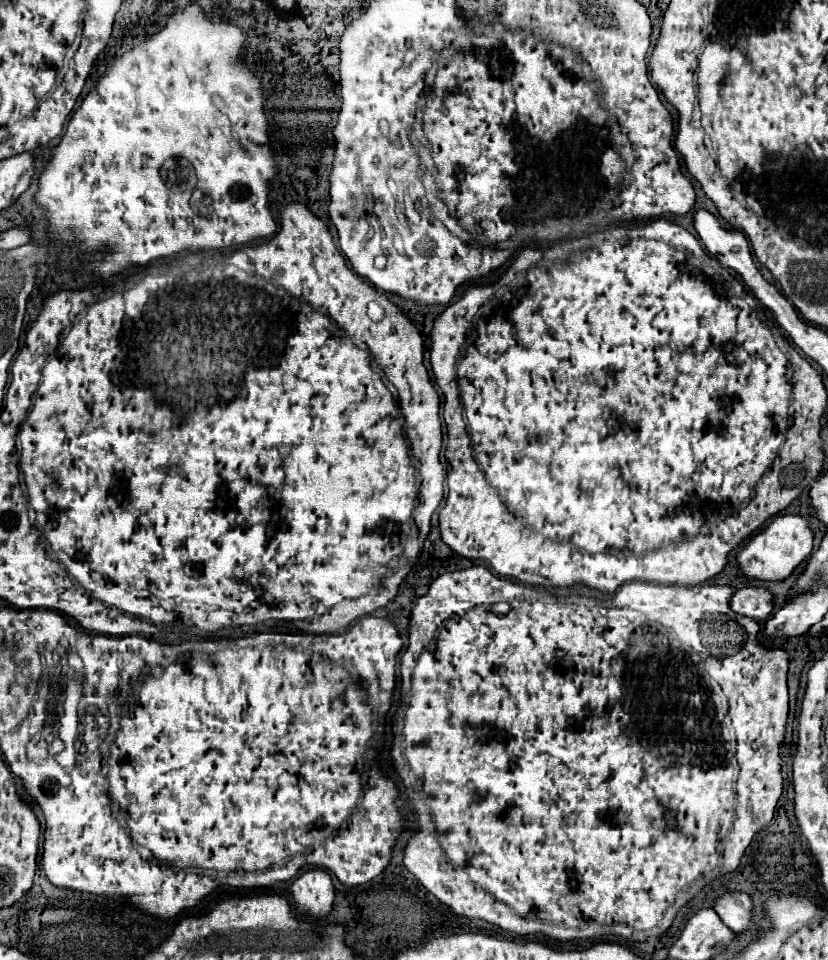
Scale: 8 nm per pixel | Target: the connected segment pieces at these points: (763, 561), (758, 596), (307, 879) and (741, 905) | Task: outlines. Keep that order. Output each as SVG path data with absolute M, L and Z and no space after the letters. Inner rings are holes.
M780 515L760 533L756 533L748 545L736 553L736 569L746 579L754 581L778 581L792 575L792 571L810 557L812 553L812 531L808 521L800 515Z
M744 587L734 591L730 599L730 609L736 615L766 621L772 613L772 595L760 587Z
M314 869L296 877L290 885L294 907L300 913L308 913L314 919L326 917L332 911L334 885L326 871Z
M742 891L720 895L712 909L718 913L722 923L726 923L734 933L740 933L750 927L750 897Z

